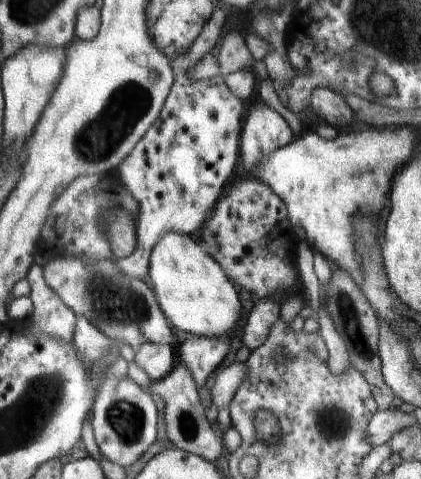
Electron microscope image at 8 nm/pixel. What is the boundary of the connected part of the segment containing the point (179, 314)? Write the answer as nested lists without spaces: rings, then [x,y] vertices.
[[[172,232],[164,234],[151,253],[147,275],[155,287],[160,307],[176,329],[198,337],[222,338],[234,327],[240,315],[238,293],[226,279],[223,267],[202,245],[190,235]]]

